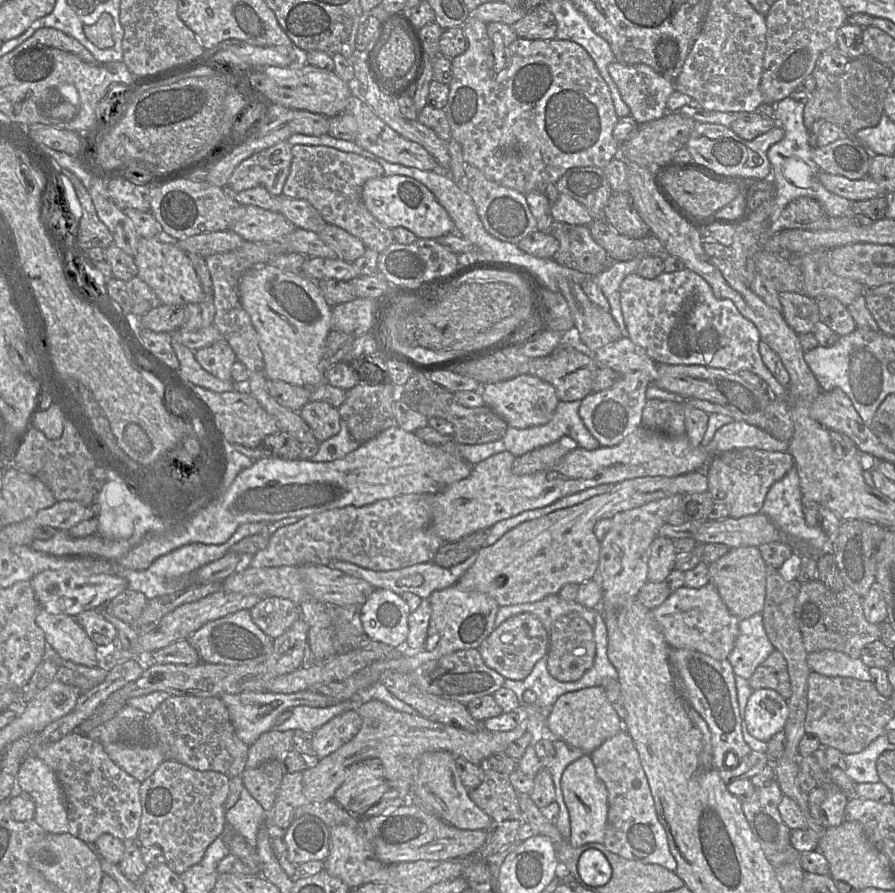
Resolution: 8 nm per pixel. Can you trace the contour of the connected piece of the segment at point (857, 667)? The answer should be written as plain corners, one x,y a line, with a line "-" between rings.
822,650
809,653
807,664
812,672
827,677
849,677
861,681
871,681
869,667
860,658
834,651

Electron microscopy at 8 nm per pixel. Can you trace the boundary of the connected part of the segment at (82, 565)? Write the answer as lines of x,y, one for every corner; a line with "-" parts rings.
69,557
66,565
57,570
44,570
30,581
41,608
50,614
65,614
76,617
83,611
102,608
107,602
127,589
124,578
111,574
96,574
90,571
90,560
100,557

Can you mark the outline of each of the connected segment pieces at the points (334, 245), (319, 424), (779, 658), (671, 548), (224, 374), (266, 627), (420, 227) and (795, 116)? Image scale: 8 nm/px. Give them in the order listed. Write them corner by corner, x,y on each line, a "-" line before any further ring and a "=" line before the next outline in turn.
327,224
318,235
335,251
338,259
346,262
355,262
367,249
359,238
332,224
=
309,401
299,414
319,442
328,440
340,431
341,416
338,408
326,402
=
774,650
761,663
749,679
753,691
758,689
772,689
778,692
785,700
791,696
791,684
788,674
787,661
783,655
=
657,536
650,547
648,581
665,582
671,571
675,569
677,559
674,541
667,537
=
224,338
194,353
204,370
220,380
232,381
231,367
237,359
233,349
=
277,596
262,598
250,609
250,613
253,622
273,640
301,618
297,604
=
393,175
367,180
361,192
368,211
384,226
404,227
421,239
437,239
455,231
454,223
434,194
414,178
=
790,96
775,104
774,120
777,126
784,130
782,140
773,144
767,152
772,166
771,180
775,186
774,205
771,221
775,221
785,207
799,197
810,197
818,201
827,216
839,217
851,214
852,202
828,191
819,181
819,166
812,158
813,147
809,144
808,129
803,123
803,103
797,102

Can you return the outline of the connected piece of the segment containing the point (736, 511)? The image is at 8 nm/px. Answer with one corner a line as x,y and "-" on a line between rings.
754,448
736,449
712,458
707,468
708,491
715,503
725,504
730,518
741,518
761,512
771,486
794,466
790,452
773,452

